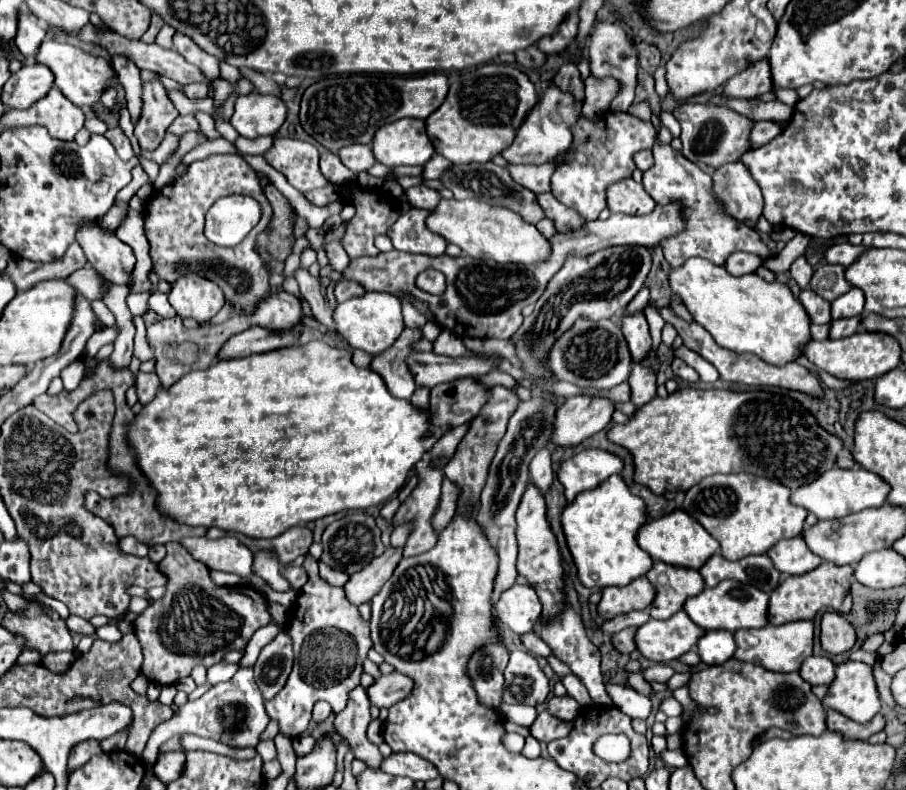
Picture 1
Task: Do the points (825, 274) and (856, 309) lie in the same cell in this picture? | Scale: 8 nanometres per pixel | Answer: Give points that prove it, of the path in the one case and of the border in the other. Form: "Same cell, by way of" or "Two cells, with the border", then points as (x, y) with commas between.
Two cells, with the border (831, 302), (838, 299), (840, 295), (843, 295), (844, 293), (850, 291), (850, 289), (853, 286)

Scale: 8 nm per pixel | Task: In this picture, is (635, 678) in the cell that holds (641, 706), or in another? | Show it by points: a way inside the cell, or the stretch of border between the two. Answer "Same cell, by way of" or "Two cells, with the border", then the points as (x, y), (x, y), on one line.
Two cells, with the border (625, 682), (629, 686), (632, 686), (638, 693), (641, 693), (642, 695), (645, 695), (646, 697), (650, 698)

